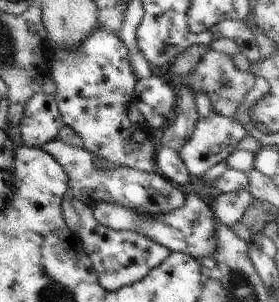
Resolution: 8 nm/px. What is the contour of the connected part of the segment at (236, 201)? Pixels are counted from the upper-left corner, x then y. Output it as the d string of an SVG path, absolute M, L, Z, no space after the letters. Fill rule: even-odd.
M247 188L215 194L211 209L226 226L232 228L236 222L243 220L244 213L254 199Z

